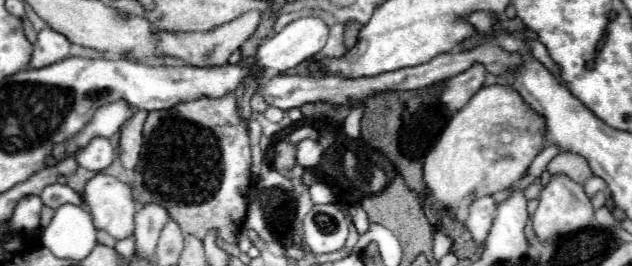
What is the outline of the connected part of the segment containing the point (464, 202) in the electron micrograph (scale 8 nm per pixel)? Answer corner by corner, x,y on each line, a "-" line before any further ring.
494,84
480,88
470,102
452,116
438,144
424,160
424,180
434,198
434,210
450,208
460,222
466,222
468,206
474,198
512,188
524,176
536,154
544,148
544,126
546,120
540,118
540,114
536,114
512,86

